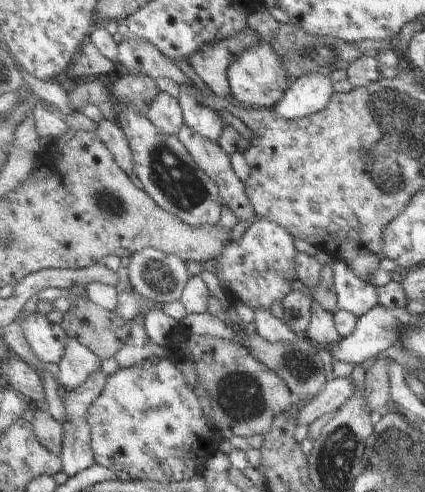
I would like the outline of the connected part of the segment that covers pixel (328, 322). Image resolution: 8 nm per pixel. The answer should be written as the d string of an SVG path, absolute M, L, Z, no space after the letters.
M315 300L313 303L313 319L309 326L306 336L319 345L329 345L329 343L336 343L342 340L342 335L339 333L336 320L338 314L327 311L319 301Z

